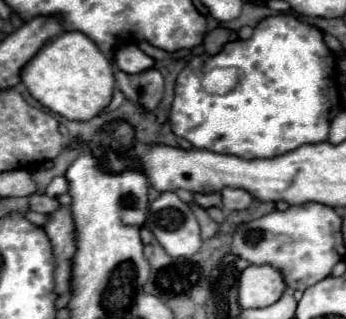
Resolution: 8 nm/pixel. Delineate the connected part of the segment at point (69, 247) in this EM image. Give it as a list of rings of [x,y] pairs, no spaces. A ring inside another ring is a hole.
[[[61,207],[59,211],[49,215],[45,231],[53,243],[57,269],[55,269],[55,291],[59,295],[69,291],[71,281],[71,259],[75,255],[75,223],[69,207]]]

